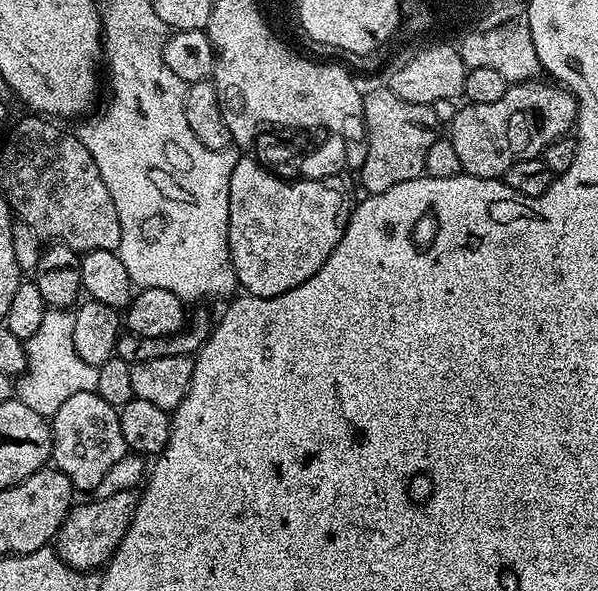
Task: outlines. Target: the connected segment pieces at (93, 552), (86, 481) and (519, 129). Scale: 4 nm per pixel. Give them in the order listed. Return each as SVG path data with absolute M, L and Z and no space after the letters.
M135 491L110 494L110 498L88 498L85 504L77 503L62 522L54 541L55 552L72 568L79 572L100 570L107 565L116 553L116 547L126 538L130 524L134 522L136 502Z
M96 391L76 393L67 398L56 413L50 417L52 430L51 463L66 478L70 478L77 493L95 493L98 482L102 482L110 466L118 462L129 451L126 438L122 438L120 413L100 397Z
M543 79L525 80L522 84L508 87L506 94L498 102L485 104L465 103L457 107L456 116L450 125L450 139L454 151L458 153L458 162L463 175L477 176L483 180L495 180L503 177L514 162L526 158L543 157L544 151L555 140L567 136L573 131L576 122L576 97L567 88L556 82L543 84Z

